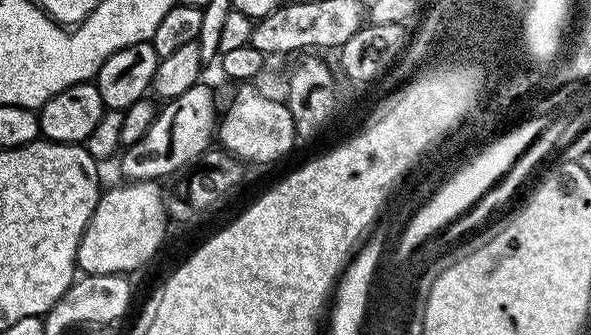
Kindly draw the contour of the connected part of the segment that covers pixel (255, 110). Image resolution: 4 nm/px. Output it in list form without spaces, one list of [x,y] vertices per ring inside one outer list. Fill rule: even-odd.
[[[240,86],[236,92],[236,97],[228,104],[228,109],[223,109],[218,120],[218,144],[221,144],[225,153],[231,154],[241,162],[253,160],[256,164],[268,164],[271,160],[280,160],[295,144],[298,144],[298,137],[295,130],[294,118],[288,109],[287,103],[283,99],[275,100],[272,96],[267,96],[264,92],[252,88],[256,86]]]

